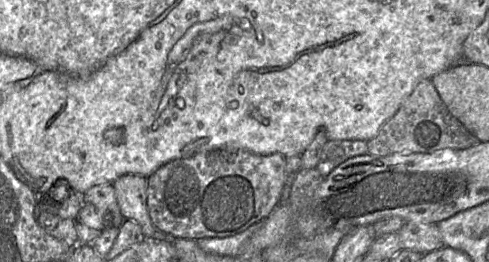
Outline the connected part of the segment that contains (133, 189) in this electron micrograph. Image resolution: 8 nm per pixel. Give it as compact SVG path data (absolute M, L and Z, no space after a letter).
M126 174L113 183L117 203L125 219L137 222L146 238L171 242L174 236L158 230L152 223L147 206L147 178Z

